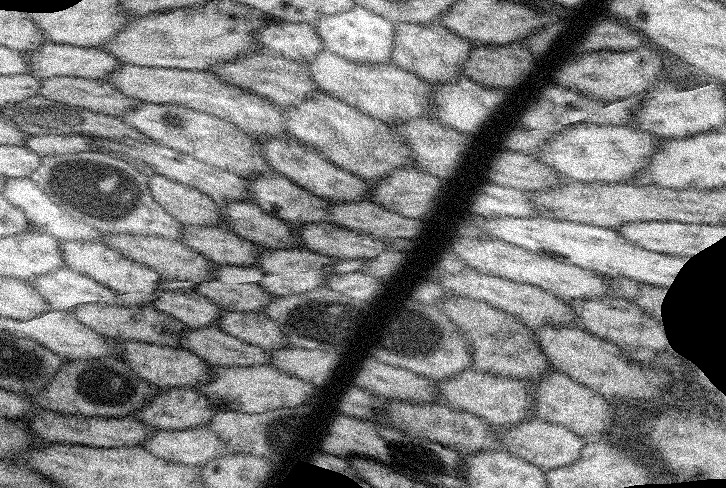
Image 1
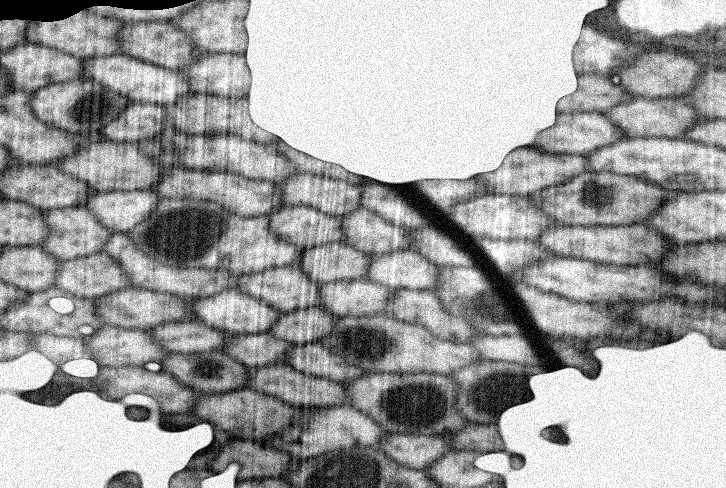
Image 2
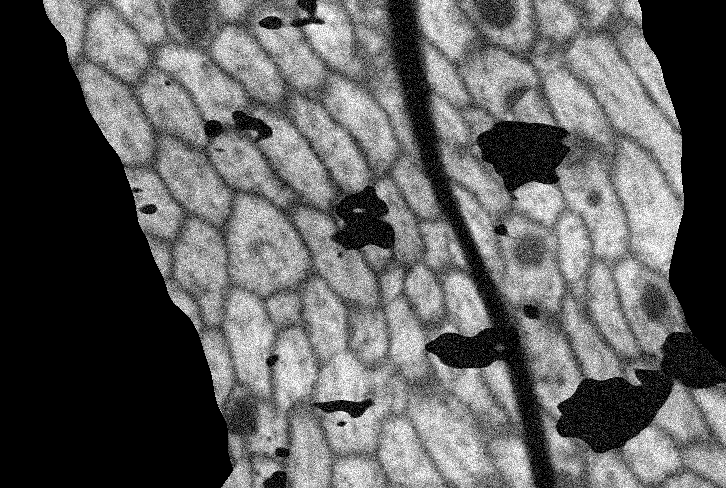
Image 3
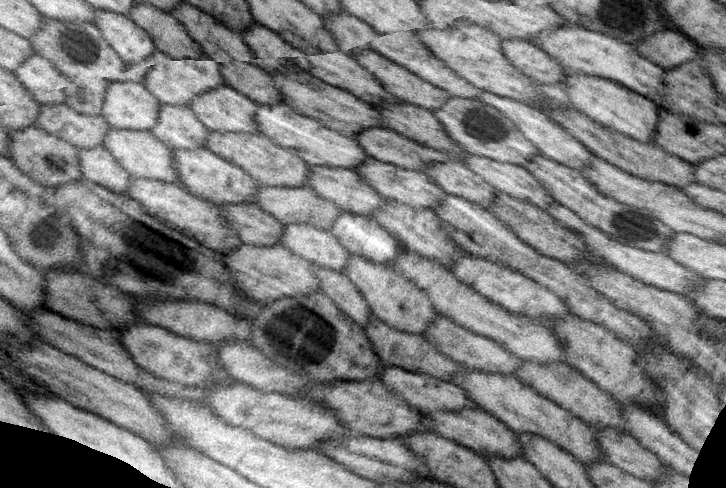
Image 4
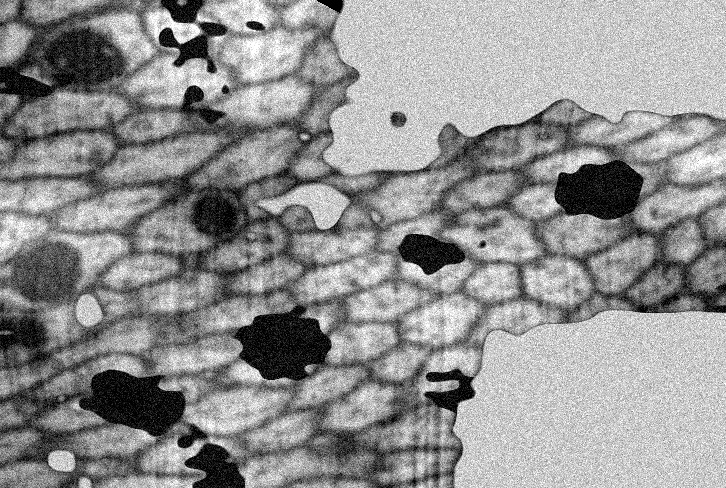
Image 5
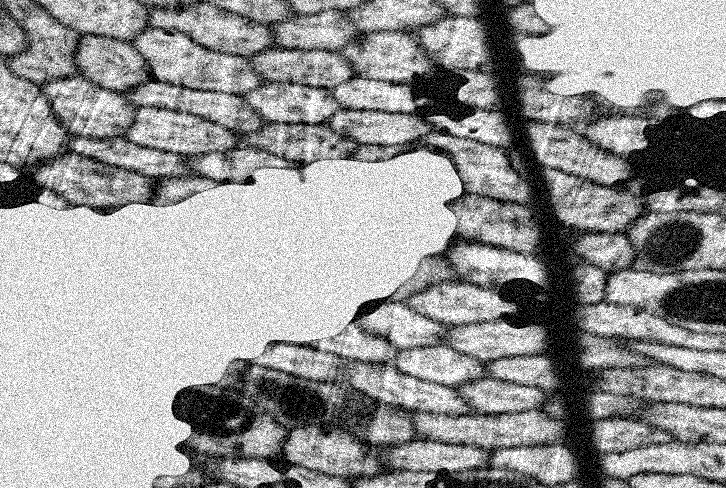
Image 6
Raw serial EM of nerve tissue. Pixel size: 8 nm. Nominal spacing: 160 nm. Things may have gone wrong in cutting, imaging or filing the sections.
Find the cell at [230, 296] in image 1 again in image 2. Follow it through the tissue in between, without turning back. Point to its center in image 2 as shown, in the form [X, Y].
[310, 326]

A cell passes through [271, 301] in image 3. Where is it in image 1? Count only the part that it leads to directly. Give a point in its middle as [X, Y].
[297, 40]

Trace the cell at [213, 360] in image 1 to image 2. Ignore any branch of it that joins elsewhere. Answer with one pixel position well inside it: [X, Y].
[297, 389]

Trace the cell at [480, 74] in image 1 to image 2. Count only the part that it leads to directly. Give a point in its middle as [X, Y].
[588, 93]

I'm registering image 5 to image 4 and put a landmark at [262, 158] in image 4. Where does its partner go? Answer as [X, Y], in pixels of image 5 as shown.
[436, 286]

